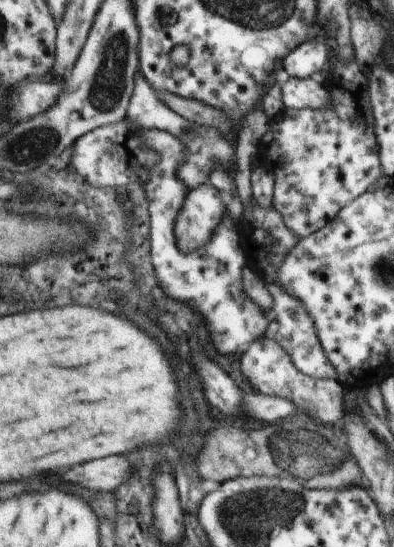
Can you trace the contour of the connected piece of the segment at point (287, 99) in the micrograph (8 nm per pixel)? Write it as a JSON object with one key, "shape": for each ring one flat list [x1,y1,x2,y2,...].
{"shape":[[288,78,281,88,284,108,313,110,326,109,331,103,331,93,322,83,306,79]]}

